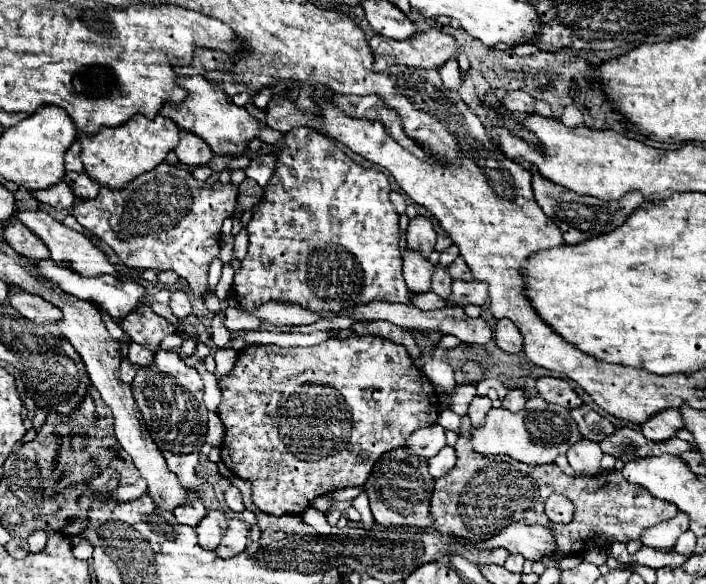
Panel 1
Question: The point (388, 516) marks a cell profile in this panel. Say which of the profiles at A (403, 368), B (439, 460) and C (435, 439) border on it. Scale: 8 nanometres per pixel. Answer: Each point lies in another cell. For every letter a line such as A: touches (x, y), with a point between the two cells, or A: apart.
A: touches (378, 459)
B: touches (428, 470)
C: touches (414, 455)

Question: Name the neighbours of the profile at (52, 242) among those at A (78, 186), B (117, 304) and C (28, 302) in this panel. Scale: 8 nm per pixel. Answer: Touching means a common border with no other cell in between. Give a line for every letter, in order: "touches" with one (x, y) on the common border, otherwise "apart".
A: apart
B: touches (81, 274)
C: apart

